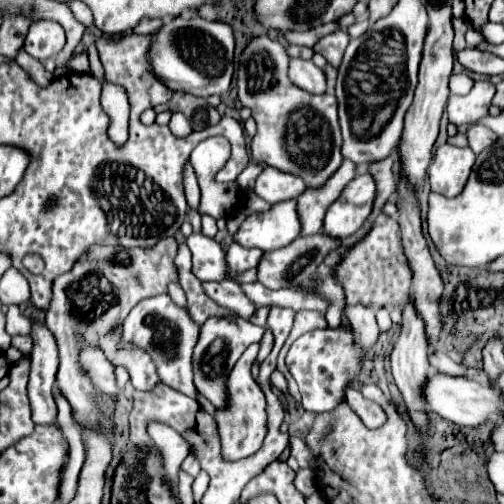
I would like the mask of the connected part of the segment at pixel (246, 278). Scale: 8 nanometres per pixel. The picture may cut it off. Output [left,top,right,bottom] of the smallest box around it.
[188,232,256,284]

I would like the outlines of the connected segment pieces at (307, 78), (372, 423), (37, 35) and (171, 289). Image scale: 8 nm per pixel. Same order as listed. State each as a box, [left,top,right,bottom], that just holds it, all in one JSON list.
[[290,58,326,94],[346,388,386,428],[24,20,66,60],[168,284,186,306]]

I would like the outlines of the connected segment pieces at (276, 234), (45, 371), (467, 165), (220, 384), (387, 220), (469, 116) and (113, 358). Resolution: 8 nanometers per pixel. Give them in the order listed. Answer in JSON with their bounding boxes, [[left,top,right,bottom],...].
[[234,200,300,252],[28,324,58,426],[428,146,476,196],[194,316,266,410],[334,214,410,310],[448,82,496,124],[100,328,160,392]]

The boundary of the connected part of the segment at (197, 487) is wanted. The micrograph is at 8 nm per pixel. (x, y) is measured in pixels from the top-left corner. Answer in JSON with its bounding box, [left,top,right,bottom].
[192,472,208,502]

